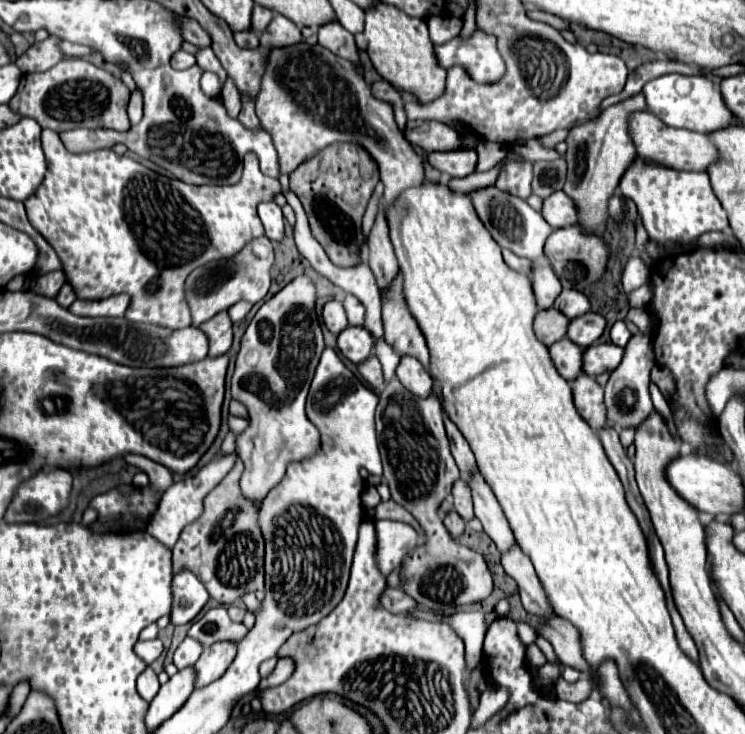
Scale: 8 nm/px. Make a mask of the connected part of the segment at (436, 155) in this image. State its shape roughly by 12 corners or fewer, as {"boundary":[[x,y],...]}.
{"boundary":[[474,150],[430,152],[428,162],[452,178],[476,172]]}

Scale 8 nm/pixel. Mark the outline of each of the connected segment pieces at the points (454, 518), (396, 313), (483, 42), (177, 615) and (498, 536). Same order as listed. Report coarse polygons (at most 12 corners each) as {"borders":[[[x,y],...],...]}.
{"borders":[[[452,510],[444,526],[454,538],[464,534],[462,518]],[[402,278],[382,302],[384,340],[398,356],[430,366],[426,340],[406,310]],[[478,28],[434,46],[438,66],[476,84],[506,74],[498,38]],[[186,568],[174,576],[174,626],[192,622],[210,598]],[[478,470],[466,478],[474,514],[498,550],[514,534],[498,500]]]}

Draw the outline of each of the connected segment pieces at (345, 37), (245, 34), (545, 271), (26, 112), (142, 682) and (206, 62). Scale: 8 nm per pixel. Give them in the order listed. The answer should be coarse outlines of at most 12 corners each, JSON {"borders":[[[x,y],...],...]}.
{"borders":[[[340,22],[322,24],[318,42],[358,64],[354,36]],[[254,30],[234,34],[240,48],[258,48],[258,34]],[[534,266],[538,308],[548,310],[562,292],[550,266]],[[64,58],[20,80],[10,108],[42,128],[130,128],[130,92]],[[148,668],[138,676],[138,694],[146,702],[158,694],[158,676]],[[198,48],[196,62],[200,68],[226,80],[222,64],[212,48]]]}

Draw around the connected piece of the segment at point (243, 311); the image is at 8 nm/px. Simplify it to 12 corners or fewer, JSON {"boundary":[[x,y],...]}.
{"boundary":[[240,301],[228,310],[233,323],[242,322],[252,304]]}

